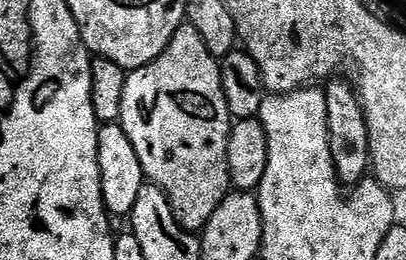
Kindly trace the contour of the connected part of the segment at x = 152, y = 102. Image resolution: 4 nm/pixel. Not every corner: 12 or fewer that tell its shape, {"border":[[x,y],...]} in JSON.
{"border":[[197,28],[128,73],[118,123],[177,224],[232,189],[233,119]]}

